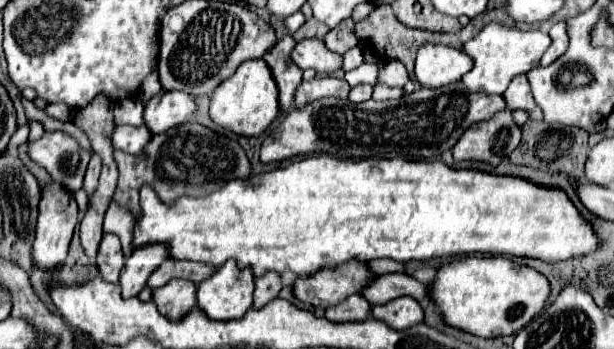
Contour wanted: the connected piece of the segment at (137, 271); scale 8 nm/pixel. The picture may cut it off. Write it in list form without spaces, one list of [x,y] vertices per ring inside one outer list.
[[[152,243],[134,249],[132,257],[126,259],[120,275],[120,287],[124,297],[134,297],[146,287],[152,271],[168,257],[168,247],[168,243]]]

